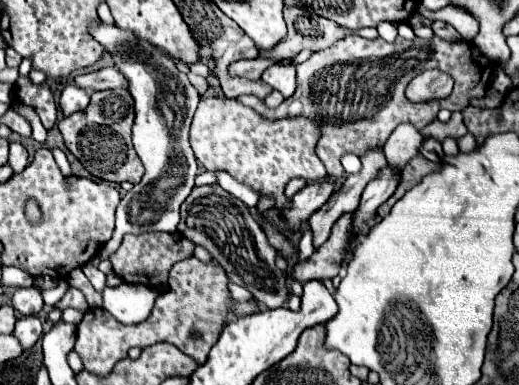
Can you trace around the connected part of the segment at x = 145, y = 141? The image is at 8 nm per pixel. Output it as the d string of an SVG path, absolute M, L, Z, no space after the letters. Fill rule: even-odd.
M106 23L92 27L90 33L94 35L96 41L100 41L106 47L108 53L114 53L116 67L128 79L128 91L132 93L136 107L136 119L132 125L134 149L146 169L142 181L122 197L116 209L116 231L112 243L116 243L116 237L122 239L122 235L126 233L132 235L146 235L158 231L174 233L180 221L178 209L194 189L196 159L190 153L192 147L188 141L188 129L194 111L198 107L200 95L190 85L188 77L176 69L174 61L162 49L150 45L148 41L142 41L134 37L130 31L122 31L116 25L106 25ZM162 105L170 105L170 109L174 111L176 115L174 127L166 123Z

